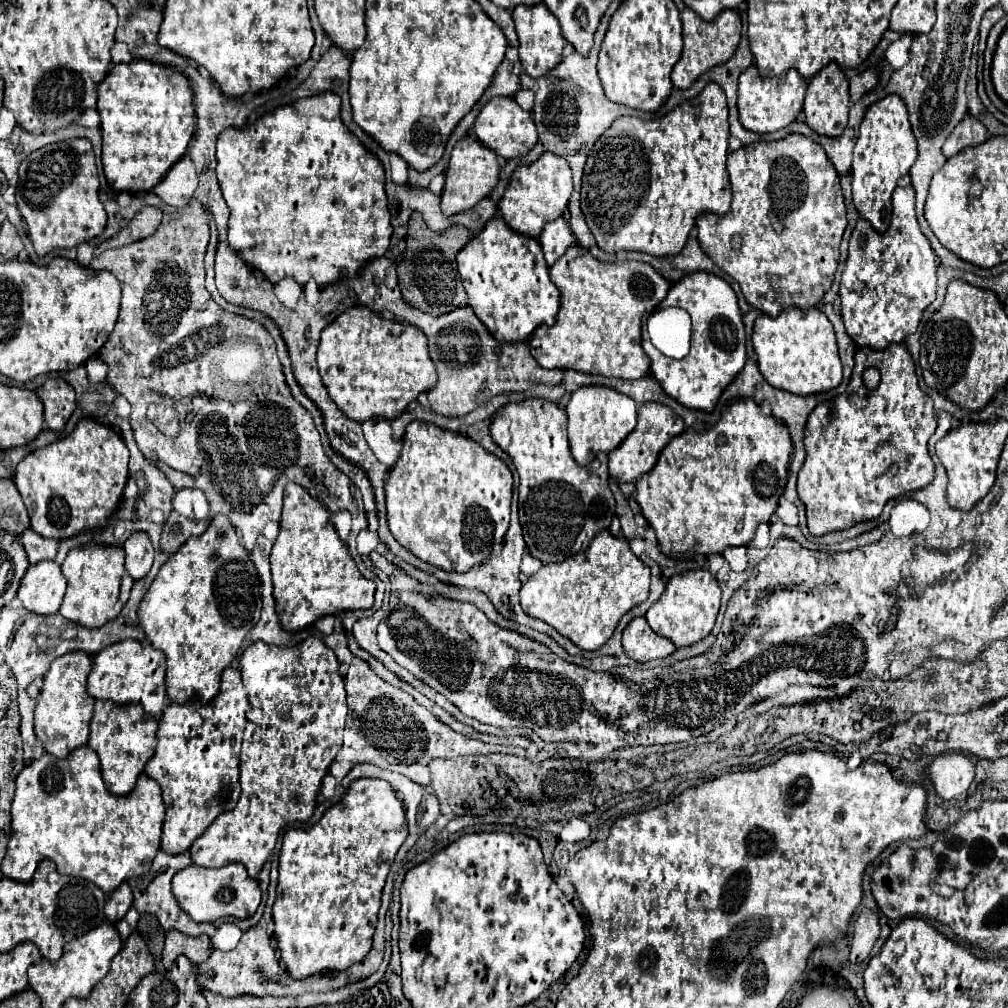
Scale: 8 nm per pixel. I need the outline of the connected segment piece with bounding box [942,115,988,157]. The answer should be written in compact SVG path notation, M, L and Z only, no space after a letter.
M966 115L960 121L960 125L956 125L956 129L946 139L946 143L942 147L942 153L944 153L944 157L952 157L952 155L960 153L964 147L980 145L986 139L988 139L986 127L978 119L974 119L972 115Z

